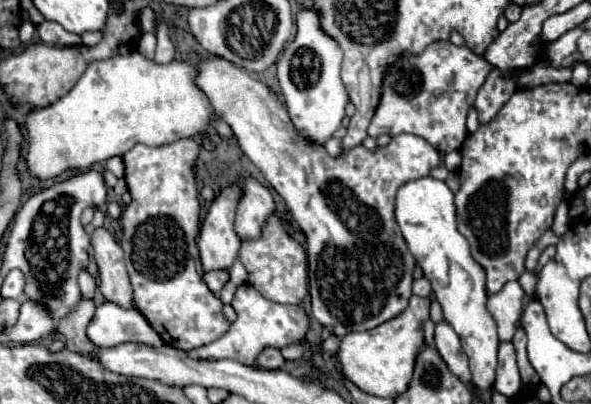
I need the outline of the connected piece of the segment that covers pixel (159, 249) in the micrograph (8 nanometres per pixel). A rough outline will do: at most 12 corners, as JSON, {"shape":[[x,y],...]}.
{"shape":[[194,139],[124,155],[134,307],[166,345],[226,333],[196,237]]}

